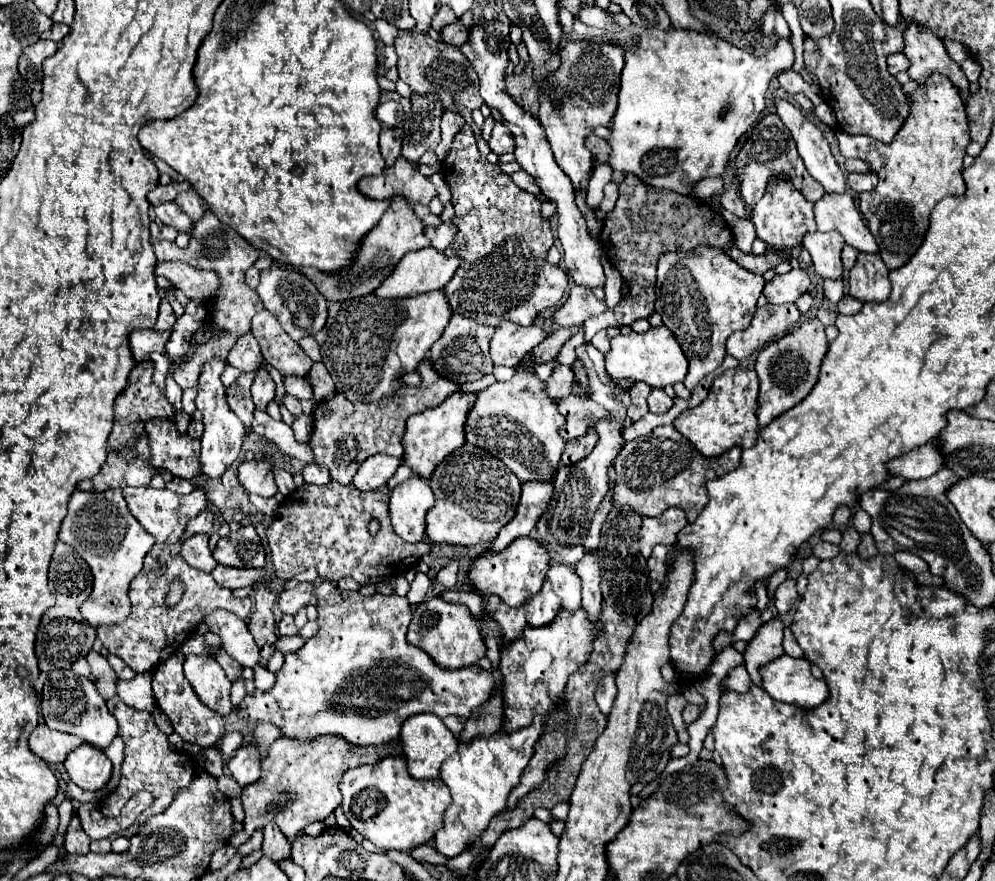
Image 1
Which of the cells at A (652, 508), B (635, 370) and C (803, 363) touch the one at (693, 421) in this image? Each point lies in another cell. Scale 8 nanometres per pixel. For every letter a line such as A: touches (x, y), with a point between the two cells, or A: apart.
A: touches (698, 449)
B: apart
C: touches (757, 398)

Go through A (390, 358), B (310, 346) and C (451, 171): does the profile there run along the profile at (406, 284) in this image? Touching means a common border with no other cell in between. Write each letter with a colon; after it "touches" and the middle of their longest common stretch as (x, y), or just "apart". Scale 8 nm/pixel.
A: touches (408, 295)
B: apart
C: touches (456, 269)

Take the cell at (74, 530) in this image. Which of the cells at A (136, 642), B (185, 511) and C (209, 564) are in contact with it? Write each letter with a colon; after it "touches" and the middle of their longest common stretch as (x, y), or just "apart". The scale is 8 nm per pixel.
A: touches (129, 603)
B: touches (135, 517)
C: apart

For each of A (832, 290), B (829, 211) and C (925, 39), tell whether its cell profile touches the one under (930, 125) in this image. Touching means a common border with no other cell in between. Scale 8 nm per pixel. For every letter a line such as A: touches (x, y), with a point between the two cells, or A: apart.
A: apart
B: touches (868, 227)
C: touches (951, 83)

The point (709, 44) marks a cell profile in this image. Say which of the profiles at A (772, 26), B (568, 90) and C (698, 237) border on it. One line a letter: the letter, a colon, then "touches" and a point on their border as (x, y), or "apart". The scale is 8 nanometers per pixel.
A: touches (780, 38)
B: touches (618, 89)
C: touches (658, 187)

